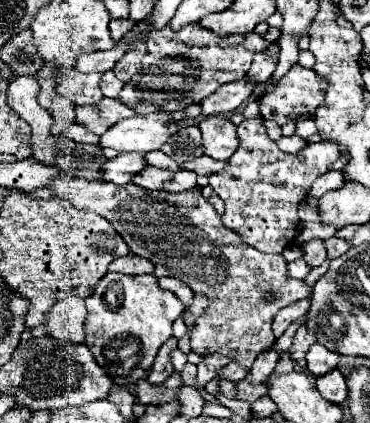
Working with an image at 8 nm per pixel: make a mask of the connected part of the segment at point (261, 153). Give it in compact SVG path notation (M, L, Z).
M252 118L236 126L238 148L228 160L228 168L210 176L210 186L224 200L224 226L234 230L244 244L266 254L280 254L294 242L294 224L299 221L298 204L308 196L312 182L338 160L338 144L316 142L308 144L298 154L282 152L274 140L266 136L264 120Z

